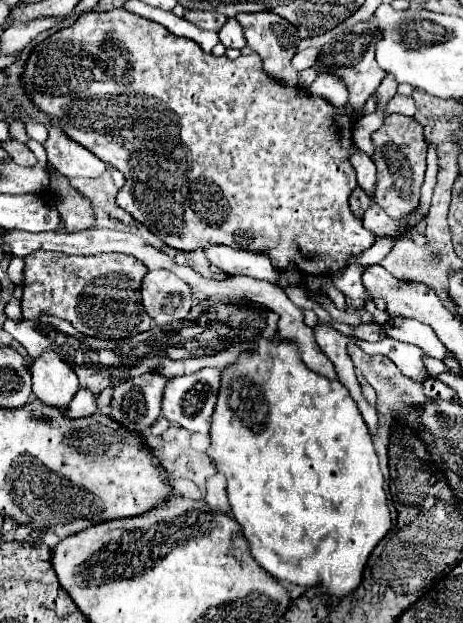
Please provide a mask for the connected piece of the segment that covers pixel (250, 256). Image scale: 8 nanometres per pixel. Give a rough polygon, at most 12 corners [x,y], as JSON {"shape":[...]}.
{"shape":[[229,246],[205,250],[227,276],[251,276],[279,288],[299,286],[299,272],[279,274],[269,256]]}

